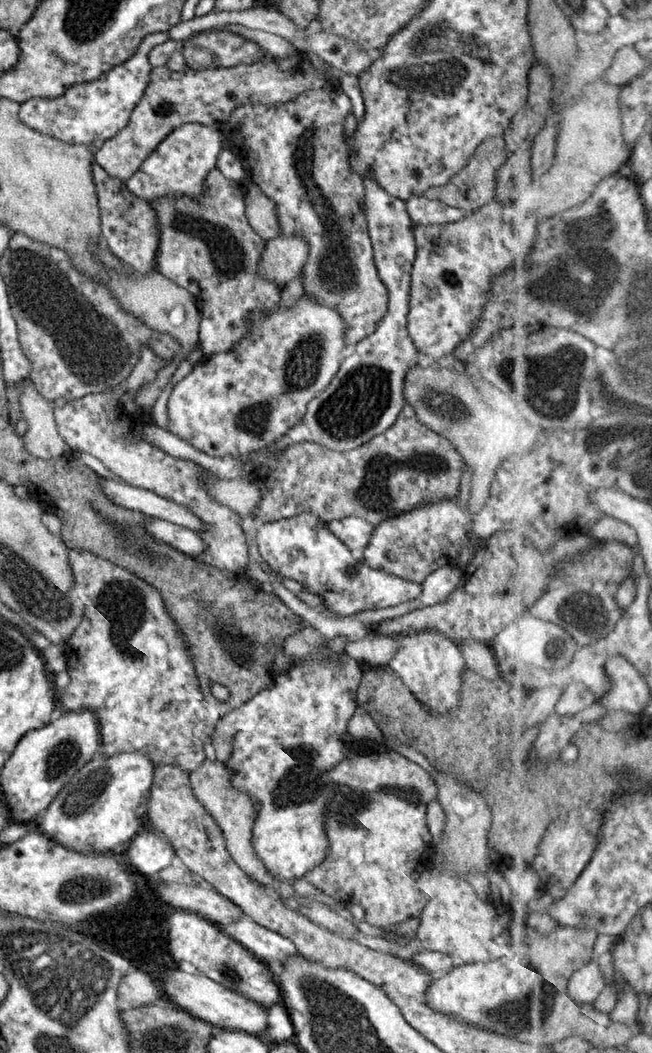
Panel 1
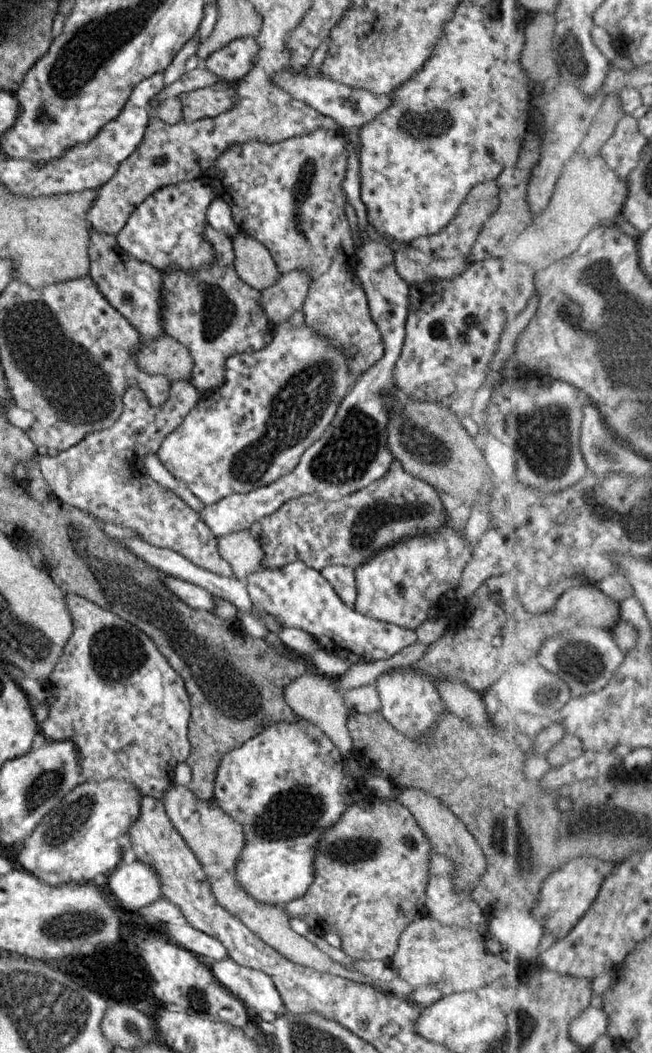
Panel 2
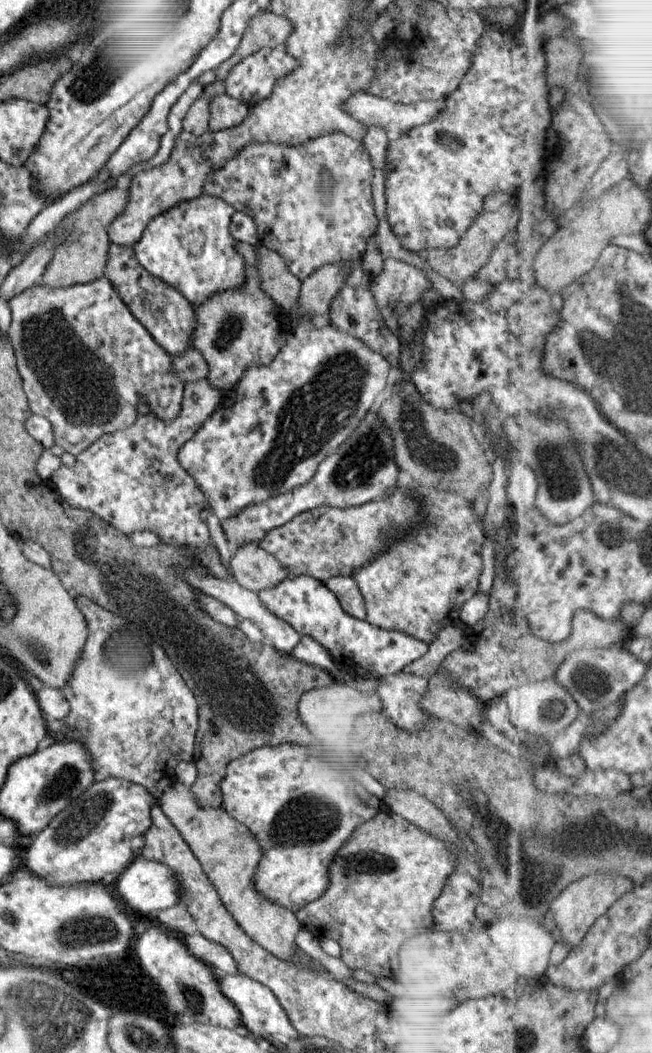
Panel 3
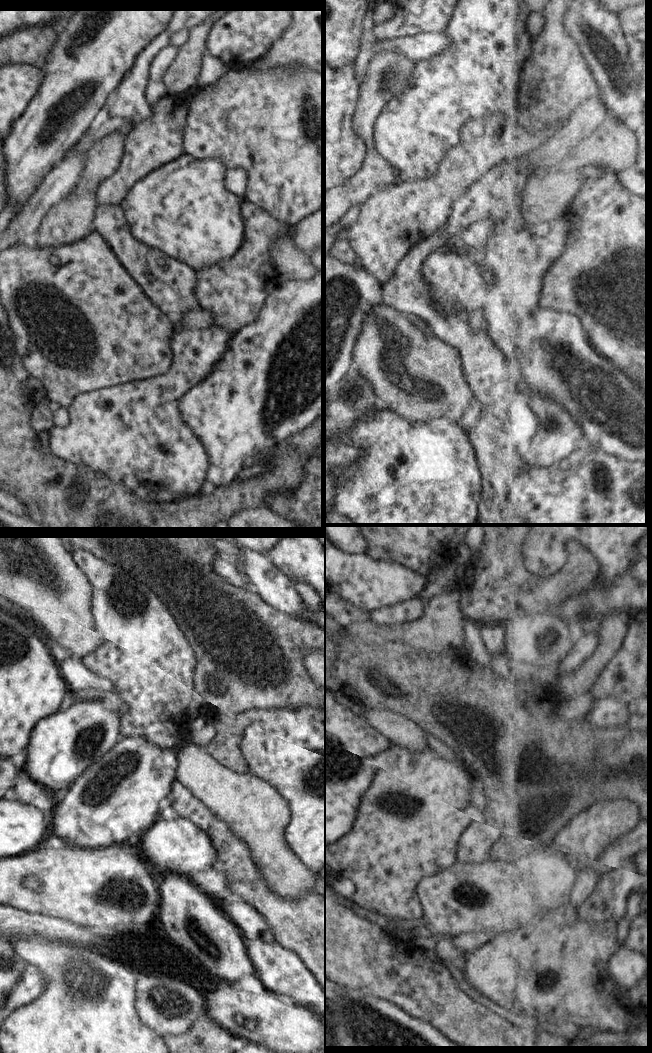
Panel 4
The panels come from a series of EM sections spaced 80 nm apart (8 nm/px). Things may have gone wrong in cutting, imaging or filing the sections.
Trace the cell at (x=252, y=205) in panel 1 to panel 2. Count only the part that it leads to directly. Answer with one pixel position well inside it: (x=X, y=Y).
(x=253, y=265)

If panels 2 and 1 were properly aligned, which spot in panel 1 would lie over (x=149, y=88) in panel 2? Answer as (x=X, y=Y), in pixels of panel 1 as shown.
(x=158, y=38)

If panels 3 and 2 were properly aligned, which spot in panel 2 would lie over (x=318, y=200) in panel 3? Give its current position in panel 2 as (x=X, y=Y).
(x=300, y=188)

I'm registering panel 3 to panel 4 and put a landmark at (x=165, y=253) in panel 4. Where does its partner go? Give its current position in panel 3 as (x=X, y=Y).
(x=177, y=298)

